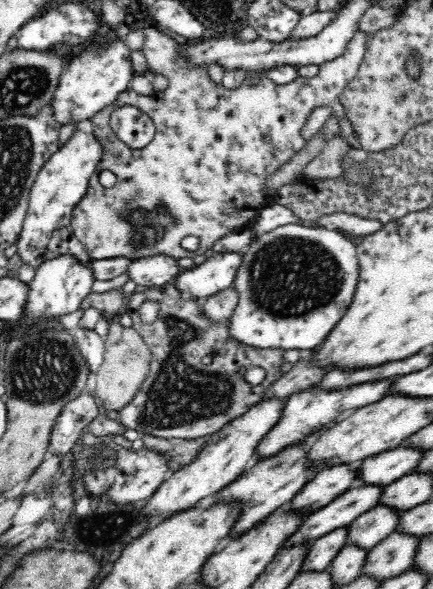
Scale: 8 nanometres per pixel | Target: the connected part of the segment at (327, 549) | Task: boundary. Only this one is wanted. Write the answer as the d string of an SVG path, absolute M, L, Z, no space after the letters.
M349 526L340 527L321 537L315 538L305 557L302 573L305 571L323 571L328 569L339 551L348 544Z

